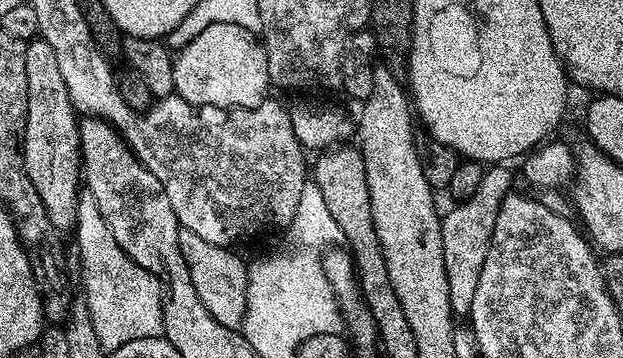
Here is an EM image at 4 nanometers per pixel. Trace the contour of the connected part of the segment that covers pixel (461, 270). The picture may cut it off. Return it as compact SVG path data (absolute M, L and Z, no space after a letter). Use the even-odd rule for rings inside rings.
M505 164L490 165L473 195L453 204L441 218L443 264L454 315L468 315L471 300L475 300L475 288L479 288L479 276L483 273L483 260L487 260L487 252L491 248L491 232L495 232L495 216L499 214L503 200L514 189L513 174L509 168Z

